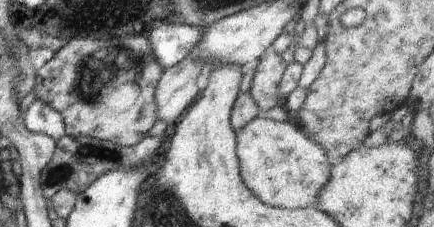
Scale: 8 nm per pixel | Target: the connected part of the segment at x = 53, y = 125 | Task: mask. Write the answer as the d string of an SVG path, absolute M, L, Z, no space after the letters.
M34 101L26 106L19 126L33 134L44 134L55 141L66 136L61 114L45 102Z

